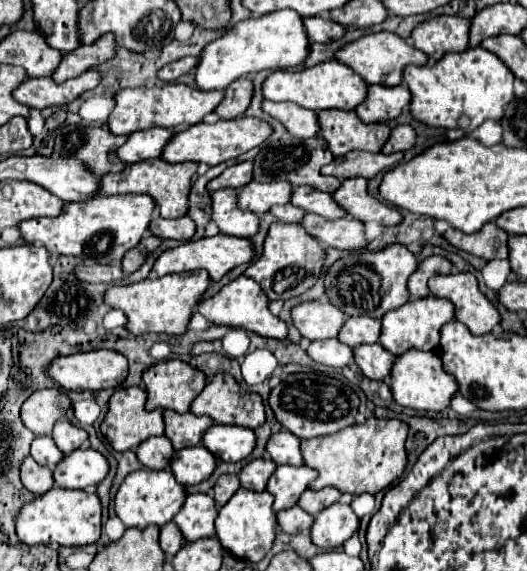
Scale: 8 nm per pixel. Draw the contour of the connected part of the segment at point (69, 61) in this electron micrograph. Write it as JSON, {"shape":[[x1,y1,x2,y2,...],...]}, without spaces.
{"shape":[[106,33,92,45,80,45,72,53,64,53,64,59,58,65,58,69,54,71,52,79,56,83,64,83,92,67,98,67,98,65,110,61,114,55,116,55,116,41,114,41,112,33]]}

